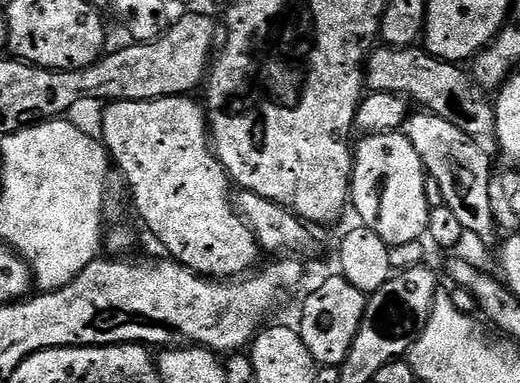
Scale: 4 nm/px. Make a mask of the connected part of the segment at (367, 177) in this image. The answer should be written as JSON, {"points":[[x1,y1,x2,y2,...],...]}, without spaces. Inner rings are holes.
{"points":[[393,132,391,134,370,134,361,137,360,143,354,146,354,161,352,163,352,193,350,206,360,217,359,221,368,229,378,232,382,240,390,248,408,246,411,242,422,239,428,232,428,211,426,200,426,171,414,144,407,133]]}

